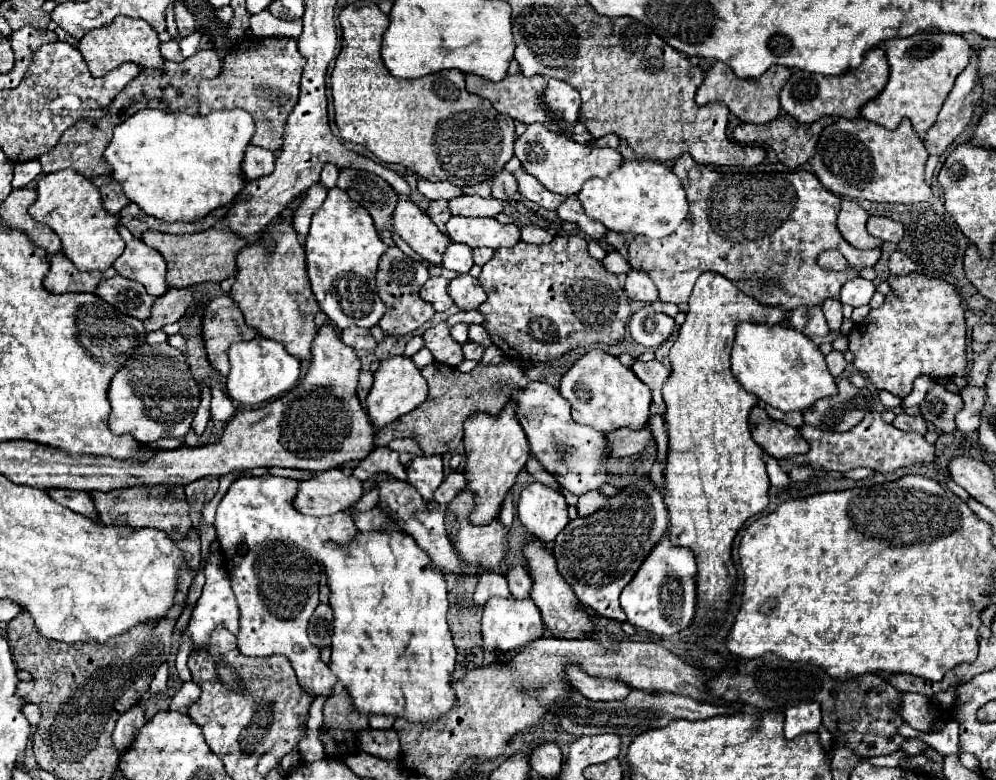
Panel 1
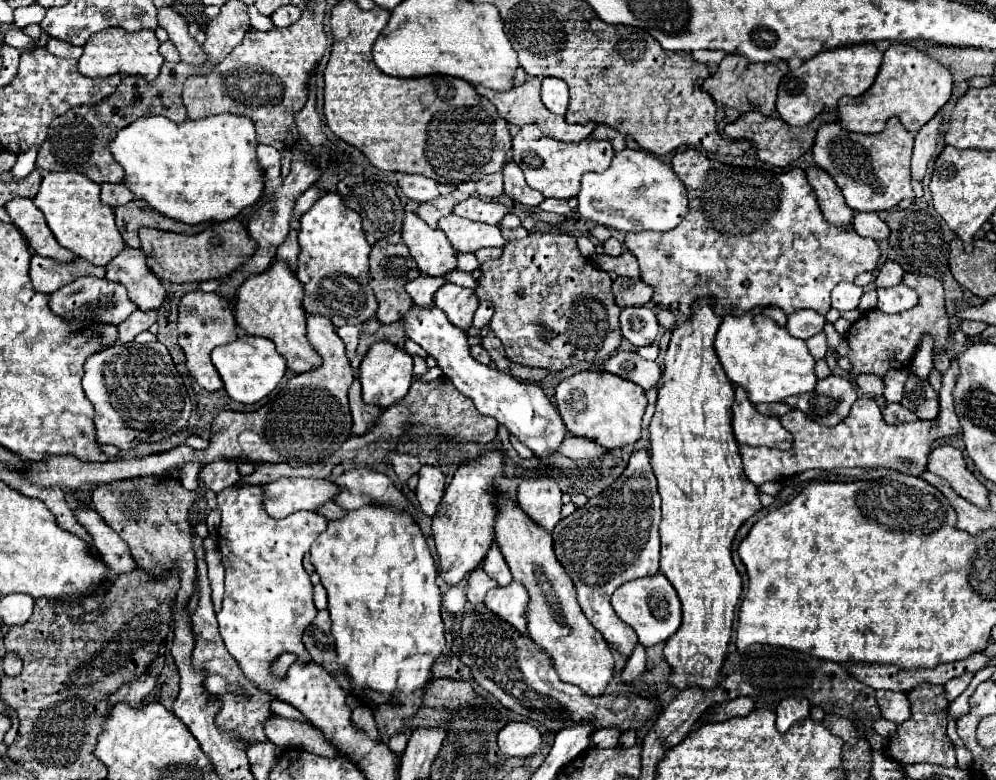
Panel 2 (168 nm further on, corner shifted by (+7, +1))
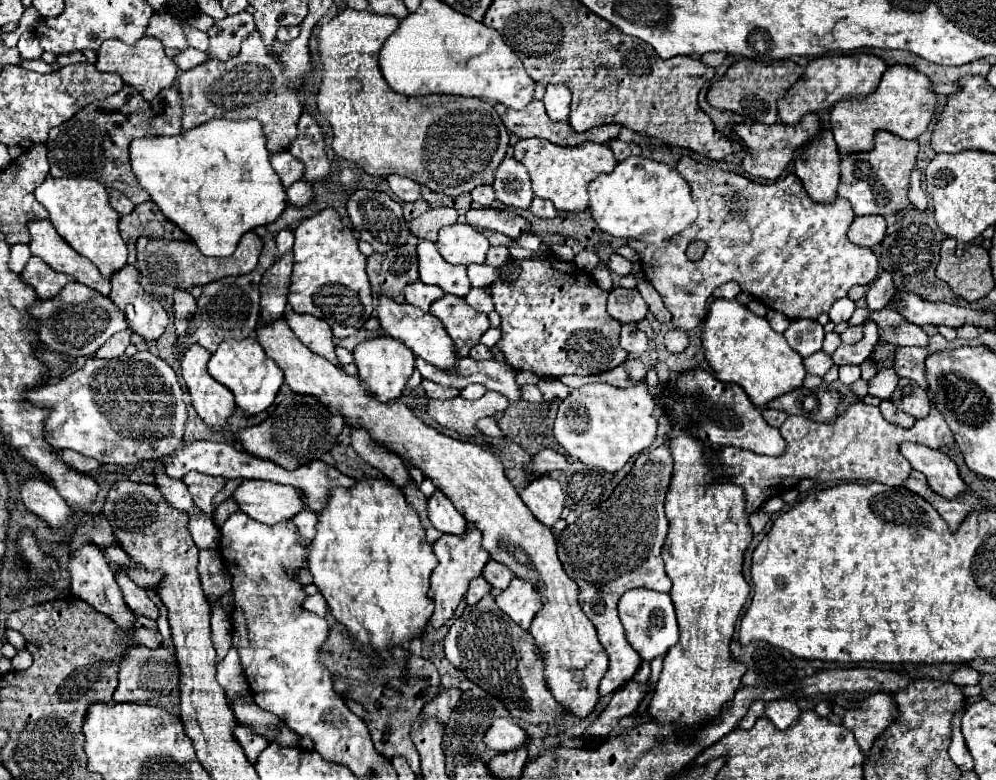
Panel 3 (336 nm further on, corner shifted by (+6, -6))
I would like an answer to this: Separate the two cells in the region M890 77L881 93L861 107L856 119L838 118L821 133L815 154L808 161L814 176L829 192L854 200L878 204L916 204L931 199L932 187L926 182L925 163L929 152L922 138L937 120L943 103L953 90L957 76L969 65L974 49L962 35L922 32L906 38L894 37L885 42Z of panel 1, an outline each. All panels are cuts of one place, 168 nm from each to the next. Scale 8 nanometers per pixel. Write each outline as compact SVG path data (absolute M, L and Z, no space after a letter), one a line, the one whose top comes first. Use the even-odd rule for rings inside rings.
M922 32L906 38L888 39L884 51L890 77L881 93L861 107L860 116L889 130L897 129L903 118L909 118L915 133L924 138L953 90L957 76L969 65L974 49L962 35Z
M860 116L856 119L838 118L835 123L825 127L818 139L815 154L808 163L821 186L841 198L867 200L878 204L916 204L933 196L932 187L925 180L924 169L928 157L929 152L922 137L915 133L909 118L903 118L897 129L889 130Z

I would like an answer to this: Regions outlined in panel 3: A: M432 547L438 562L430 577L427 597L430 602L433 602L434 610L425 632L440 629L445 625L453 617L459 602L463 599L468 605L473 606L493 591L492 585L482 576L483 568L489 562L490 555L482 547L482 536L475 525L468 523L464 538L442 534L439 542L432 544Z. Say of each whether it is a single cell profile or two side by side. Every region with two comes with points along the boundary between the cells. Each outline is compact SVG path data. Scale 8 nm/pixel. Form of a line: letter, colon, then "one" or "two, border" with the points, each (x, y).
A: two, border (481, 576), (477, 576), (467, 585), (467, 590), (463, 595), (464, 598)

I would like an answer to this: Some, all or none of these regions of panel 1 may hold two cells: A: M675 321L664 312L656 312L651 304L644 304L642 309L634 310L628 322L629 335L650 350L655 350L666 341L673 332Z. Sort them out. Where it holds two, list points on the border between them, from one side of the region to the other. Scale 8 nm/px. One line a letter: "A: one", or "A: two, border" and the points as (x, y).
A: one

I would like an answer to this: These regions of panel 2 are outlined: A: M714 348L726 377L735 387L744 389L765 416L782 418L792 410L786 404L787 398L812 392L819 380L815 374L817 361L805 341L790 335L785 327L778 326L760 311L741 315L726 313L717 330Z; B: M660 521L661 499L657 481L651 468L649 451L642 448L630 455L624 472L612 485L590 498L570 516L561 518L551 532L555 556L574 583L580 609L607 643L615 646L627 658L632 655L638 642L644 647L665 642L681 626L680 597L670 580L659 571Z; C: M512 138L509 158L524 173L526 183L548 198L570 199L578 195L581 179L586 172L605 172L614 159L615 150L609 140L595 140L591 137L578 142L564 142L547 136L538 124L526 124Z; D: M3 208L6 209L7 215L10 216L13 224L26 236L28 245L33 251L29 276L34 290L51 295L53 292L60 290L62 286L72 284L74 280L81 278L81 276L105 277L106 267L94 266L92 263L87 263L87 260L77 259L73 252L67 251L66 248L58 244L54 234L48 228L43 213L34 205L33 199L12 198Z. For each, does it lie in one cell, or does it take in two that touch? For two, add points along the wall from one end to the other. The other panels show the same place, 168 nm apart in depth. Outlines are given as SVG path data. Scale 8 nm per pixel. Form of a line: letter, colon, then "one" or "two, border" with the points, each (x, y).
A: two, border (785, 401), (774, 403), (761, 402), (755, 405)
B: two, border (659, 571), (622, 583), (610, 597), (610, 605), (613, 611), (633, 629), (639, 641)
C: one
D: two, border (33, 253), (60, 261), (69, 261), (76, 258)

